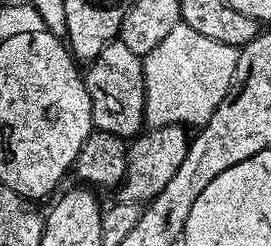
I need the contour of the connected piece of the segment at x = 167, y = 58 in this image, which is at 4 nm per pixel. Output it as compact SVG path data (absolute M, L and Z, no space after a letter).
M183 23L172 31L147 56L144 62L144 119L149 126L183 125L199 127L222 103L234 79L234 67L240 58L237 46L206 39L198 31L190 31Z

